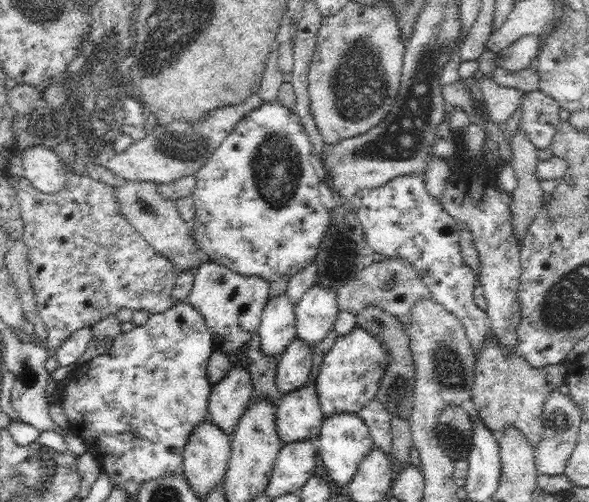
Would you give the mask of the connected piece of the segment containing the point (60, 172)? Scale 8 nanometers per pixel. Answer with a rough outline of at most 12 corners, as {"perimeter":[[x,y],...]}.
{"perimeter":[[36,145],[16,151],[23,179],[41,194],[65,187],[54,149]]}

